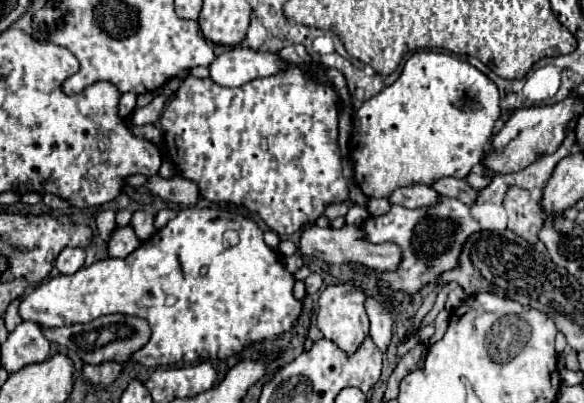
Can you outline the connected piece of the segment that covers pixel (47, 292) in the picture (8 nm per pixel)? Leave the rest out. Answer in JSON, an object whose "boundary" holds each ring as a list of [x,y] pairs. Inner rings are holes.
{"boundary":[[[217,206],[183,208],[165,228],[161,228],[161,234],[155,232],[127,258],[99,260],[71,276],[61,274],[39,284],[25,296],[19,314],[23,320],[43,326],[71,326],[73,322],[91,322],[103,314],[115,312],[137,314],[149,322],[151,338],[143,348],[131,354],[131,362],[139,362],[147,368],[175,362],[195,364],[213,358],[227,360],[255,342],[273,342],[289,332],[303,310],[303,300],[293,296],[293,284],[295,276],[287,272],[283,254],[263,242],[263,230],[253,218],[241,210],[223,210]],[[229,228],[237,230],[241,236],[241,242],[231,250],[223,248],[223,232]]]}

